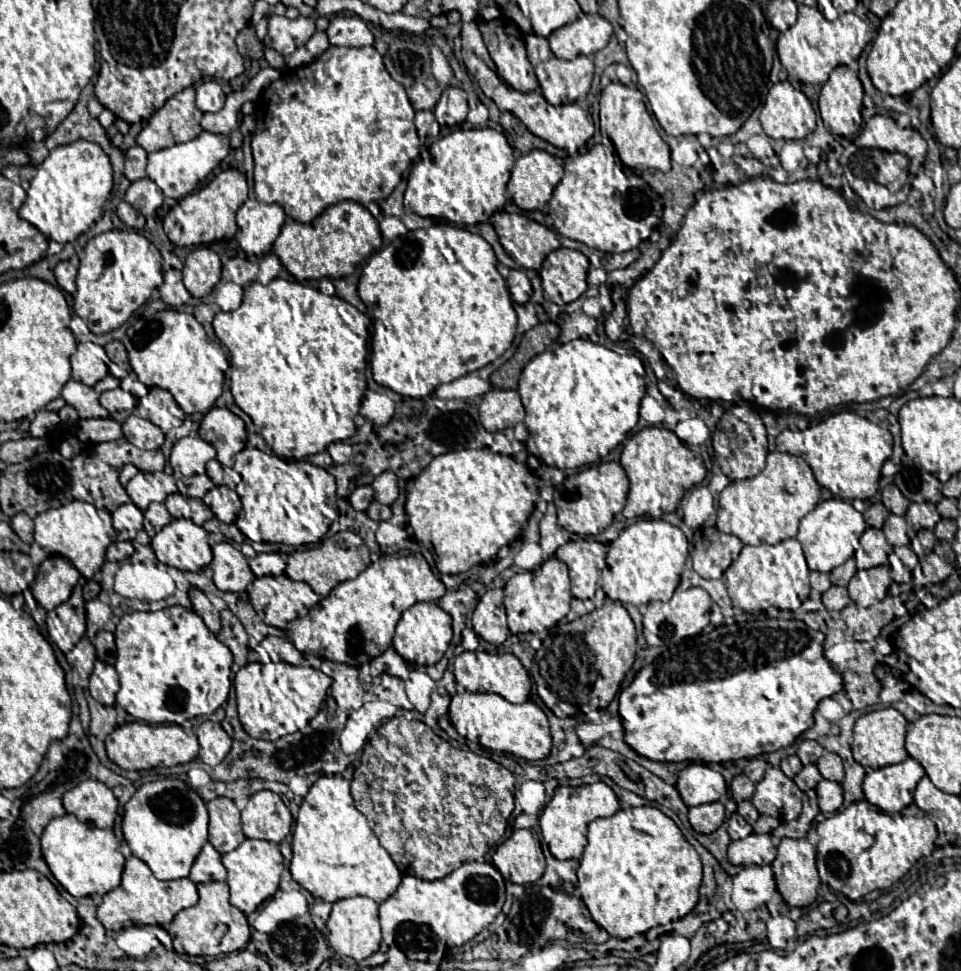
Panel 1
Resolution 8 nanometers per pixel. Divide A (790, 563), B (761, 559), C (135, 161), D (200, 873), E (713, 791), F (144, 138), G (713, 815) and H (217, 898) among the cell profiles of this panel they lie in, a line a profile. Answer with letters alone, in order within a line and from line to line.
A B
C
D
E
F
G
H

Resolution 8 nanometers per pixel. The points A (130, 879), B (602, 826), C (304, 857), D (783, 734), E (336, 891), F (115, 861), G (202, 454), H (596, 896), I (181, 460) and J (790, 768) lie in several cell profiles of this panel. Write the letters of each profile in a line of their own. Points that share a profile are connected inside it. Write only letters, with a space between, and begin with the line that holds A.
A
B H
C E
D
F
G I
J

